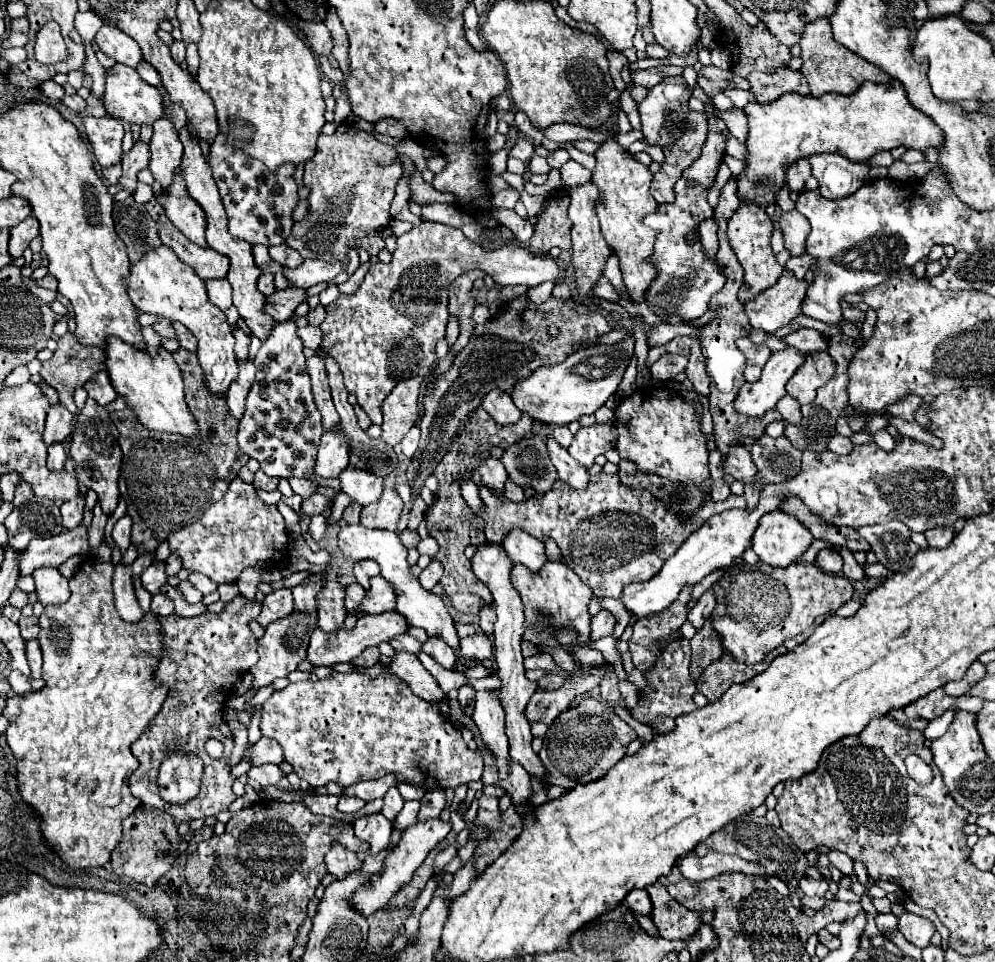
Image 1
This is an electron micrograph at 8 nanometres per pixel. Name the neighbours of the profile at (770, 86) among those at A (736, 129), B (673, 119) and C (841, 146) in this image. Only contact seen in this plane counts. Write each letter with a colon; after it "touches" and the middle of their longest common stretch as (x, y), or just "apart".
A: apart
B: apart
C: touches (783, 94)

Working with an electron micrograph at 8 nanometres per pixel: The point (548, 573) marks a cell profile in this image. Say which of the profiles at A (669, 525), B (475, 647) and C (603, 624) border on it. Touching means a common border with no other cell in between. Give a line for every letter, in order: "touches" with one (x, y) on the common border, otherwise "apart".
A: touches (579, 577)
B: apart
C: touches (589, 629)

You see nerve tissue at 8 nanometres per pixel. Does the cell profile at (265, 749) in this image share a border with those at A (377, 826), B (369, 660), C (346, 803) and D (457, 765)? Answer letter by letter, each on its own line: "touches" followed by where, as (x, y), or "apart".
A: apart
B: apart
C: apart
D: touches (276, 742)

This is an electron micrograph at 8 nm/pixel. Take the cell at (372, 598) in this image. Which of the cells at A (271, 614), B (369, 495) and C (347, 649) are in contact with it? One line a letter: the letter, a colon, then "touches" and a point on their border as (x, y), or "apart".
A: apart
B: apart
C: touches (381, 612)

